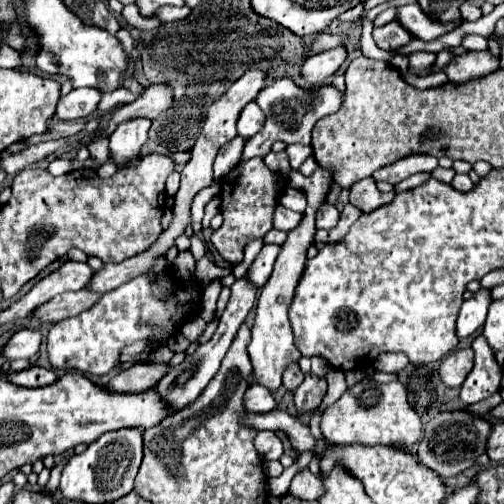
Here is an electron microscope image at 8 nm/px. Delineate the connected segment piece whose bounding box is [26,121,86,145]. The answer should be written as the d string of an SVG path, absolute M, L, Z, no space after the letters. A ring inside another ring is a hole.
M59 121L54 127L48 128L48 130L42 135L34 135L30 137L26 143L28 145L36 145L41 142L49 140L57 140L60 138L69 137L77 134L84 129L86 122L75 121L75 122L64 122Z

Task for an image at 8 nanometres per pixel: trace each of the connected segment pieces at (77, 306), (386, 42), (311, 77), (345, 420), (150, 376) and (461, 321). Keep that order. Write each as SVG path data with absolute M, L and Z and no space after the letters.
M87 289L75 291L75 293L63 293L63 295L53 297L51 301L47 301L47 305L41 305L39 309L35 309L35 313L31 313L31 317L39 319L39 321L57 323L57 321L75 317L75 315L91 309L99 299L101 299L99 293L87 291Z
M395 21L373 29L373 39L375 39L375 45L383 51L395 51L405 43L413 41L413 37L401 25L395 25Z
M335 47L323 53L317 53L313 57L309 57L303 65L303 79L307 83L313 85L323 85L325 81L329 81L335 71L343 65L343 61L347 59L347 51L343 47Z
M399 381L393 383L357 383L341 399L325 409L321 433L329 443L363 443L363 445L413 445L423 433L415 409L407 401L407 391Z
M135 363L113 377L105 387L119 389L119 393L139 393L139 389L155 387L163 375L169 373L167 363Z
M479 289L469 301L461 305L461 311L455 321L455 335L459 337L459 341L463 341L465 337L473 335L477 329L483 327L489 305L491 305L491 295L487 289Z

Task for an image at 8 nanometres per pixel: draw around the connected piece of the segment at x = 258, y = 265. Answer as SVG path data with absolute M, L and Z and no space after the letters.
M265 243L263 249L259 251L259 255L255 257L255 261L251 263L251 267L249 267L249 271L247 271L247 279L249 279L257 289L261 289L261 287L267 283L267 279L269 279L269 275L271 275L271 271L273 271L275 257L279 255L279 249L281 249L279 245Z

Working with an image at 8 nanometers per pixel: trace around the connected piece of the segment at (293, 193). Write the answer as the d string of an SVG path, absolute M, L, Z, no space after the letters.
M288 188L280 197L279 202L295 212L303 213L307 206L306 195L297 189Z

